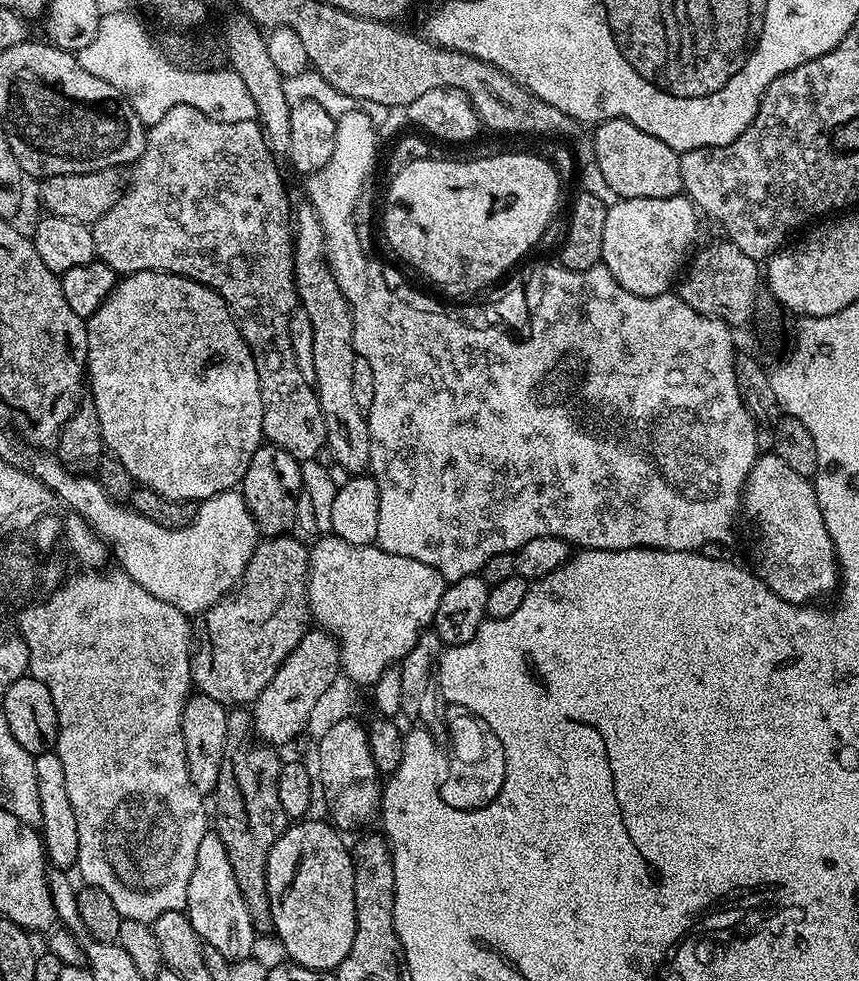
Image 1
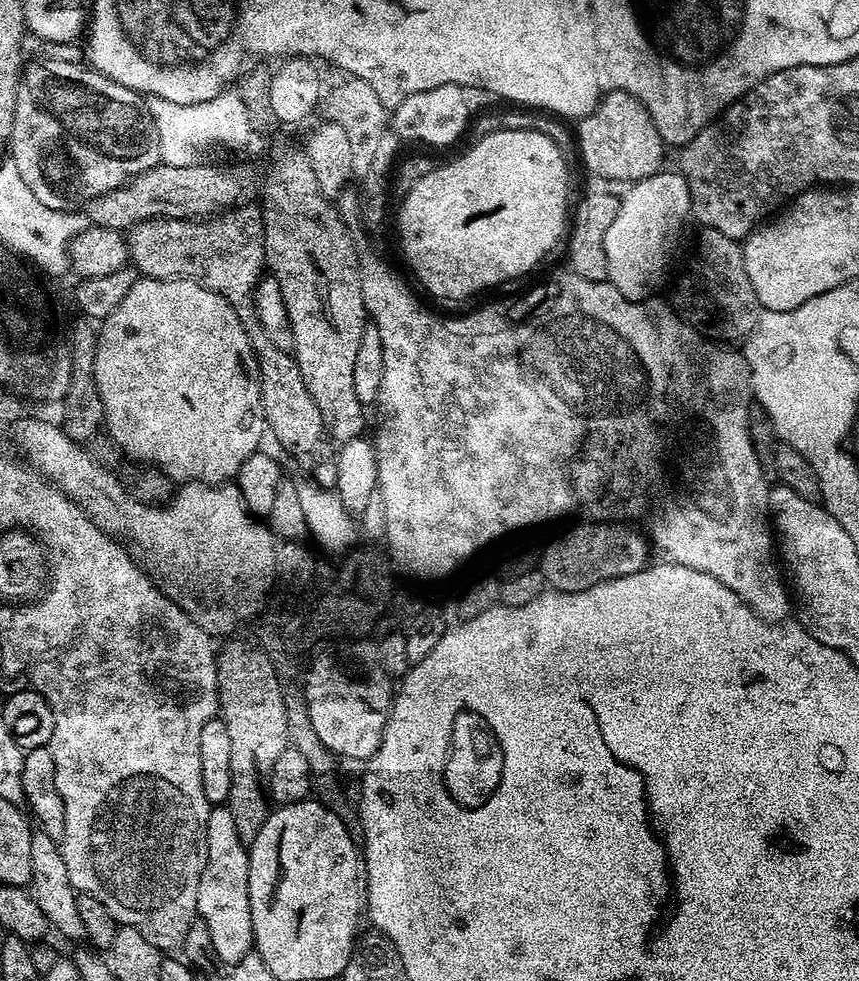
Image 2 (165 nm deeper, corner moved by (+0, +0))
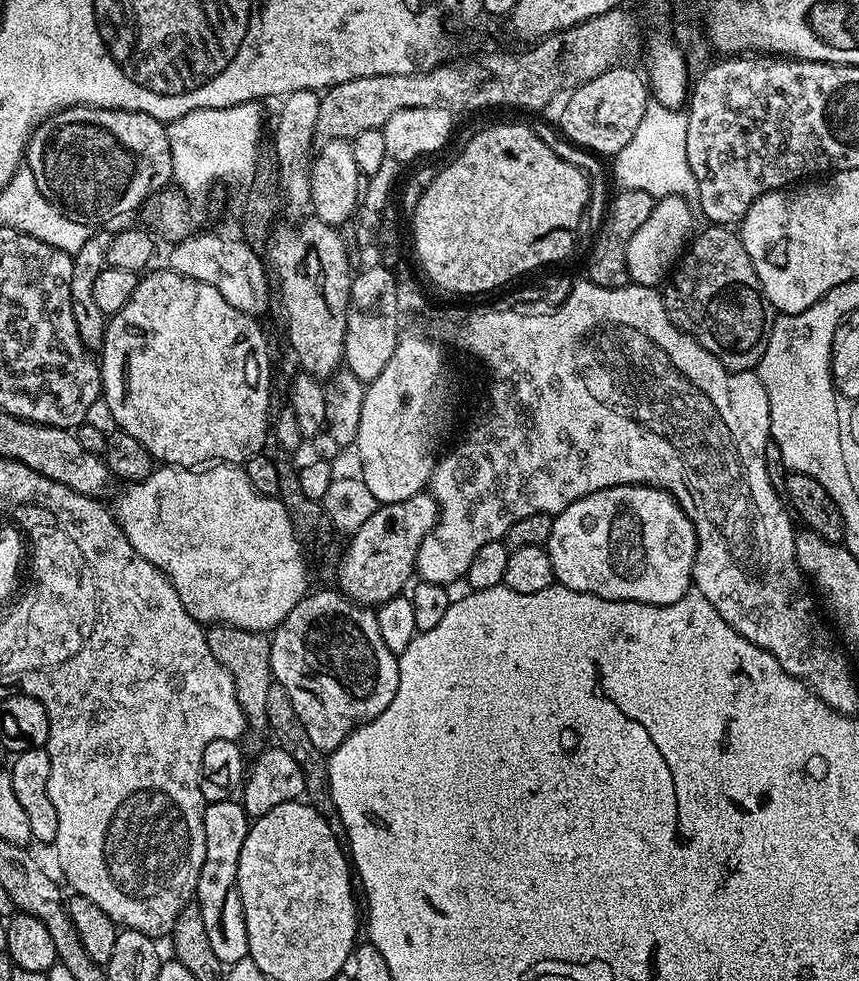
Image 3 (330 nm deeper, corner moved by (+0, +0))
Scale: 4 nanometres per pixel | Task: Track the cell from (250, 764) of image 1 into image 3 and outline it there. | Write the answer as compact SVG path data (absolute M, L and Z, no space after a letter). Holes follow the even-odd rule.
M214 624L207 629L210 654L218 658L220 665L232 675L234 682L234 694L238 698L238 706L242 706L244 719L249 725L256 728L264 728L268 723L268 699L270 698L270 686L273 684L272 667L270 666L270 639L263 632L251 632L242 628L235 628L229 624Z

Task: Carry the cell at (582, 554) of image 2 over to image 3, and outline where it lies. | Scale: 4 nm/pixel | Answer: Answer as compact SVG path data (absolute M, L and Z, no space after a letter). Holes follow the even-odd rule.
M619 484L610 486L606 490L598 490L594 494L586 494L586 498L566 506L566 510L555 513L546 547L550 554L550 566L554 566L555 583L575 592L589 592L607 600L633 600L643 604L673 604L678 602L678 598L688 595L694 584L692 567L696 557L696 532L692 529L691 522L686 518L679 504L662 488L650 488L646 484Z

